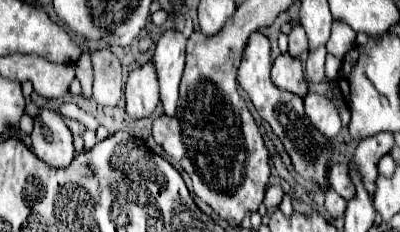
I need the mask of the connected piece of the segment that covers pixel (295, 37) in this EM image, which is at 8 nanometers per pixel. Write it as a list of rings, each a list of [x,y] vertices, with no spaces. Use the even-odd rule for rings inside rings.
[[[298,25],[292,29],[292,33],[288,35],[288,53],[292,57],[300,57],[302,53],[308,51],[308,39],[306,39],[306,33],[304,29]]]

